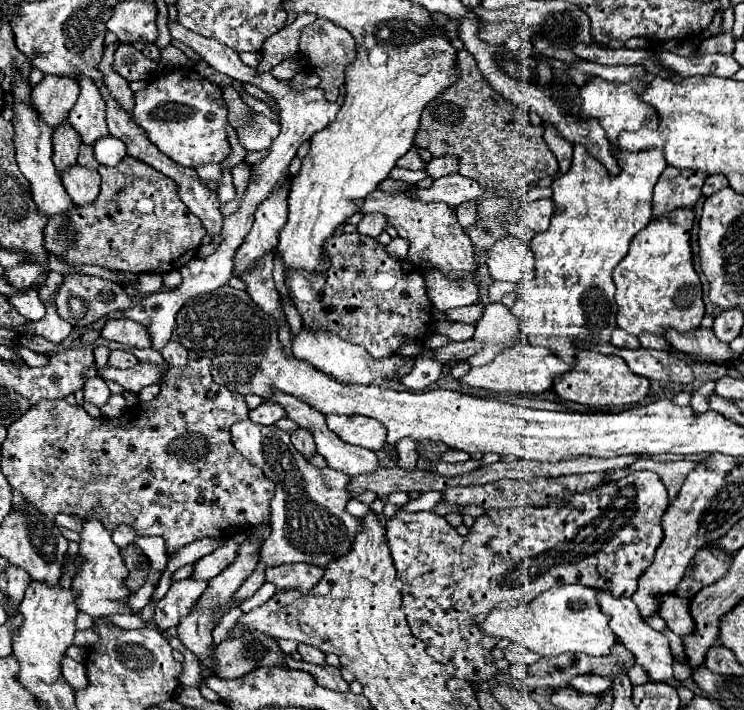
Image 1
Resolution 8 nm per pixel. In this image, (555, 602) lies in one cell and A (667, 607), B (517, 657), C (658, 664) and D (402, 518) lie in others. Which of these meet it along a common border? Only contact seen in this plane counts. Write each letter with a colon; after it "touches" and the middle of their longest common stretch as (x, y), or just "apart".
A: apart
B: touches (530, 649)
C: touches (608, 617)
D: touches (562, 586)

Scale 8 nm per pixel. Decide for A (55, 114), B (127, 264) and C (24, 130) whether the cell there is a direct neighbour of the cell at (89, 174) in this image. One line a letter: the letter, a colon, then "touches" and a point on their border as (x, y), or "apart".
A: apart
B: touches (97, 194)
C: touches (65, 189)

